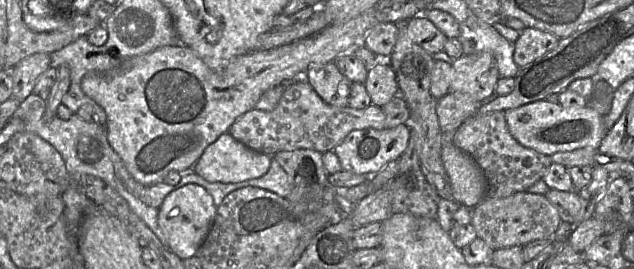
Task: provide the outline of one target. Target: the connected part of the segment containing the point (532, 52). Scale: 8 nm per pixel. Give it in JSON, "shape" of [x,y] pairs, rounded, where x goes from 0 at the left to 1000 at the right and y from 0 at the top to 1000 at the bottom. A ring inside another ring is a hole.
{"shape":[[[830,100],[811,156],[811,230],[825,253],[875,178],[882,149],[869,123]]]}

